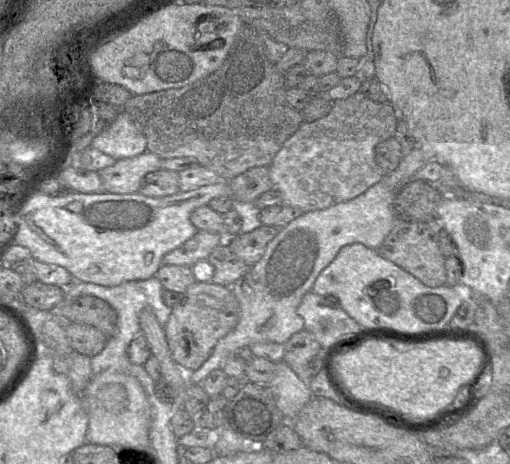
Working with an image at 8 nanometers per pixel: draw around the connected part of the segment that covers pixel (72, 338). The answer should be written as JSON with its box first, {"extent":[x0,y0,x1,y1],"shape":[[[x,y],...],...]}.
{"extent":[65,323,108,357],"shape":[[[65,323],[65,332],[71,348],[88,357],[99,354],[108,340],[101,331],[84,324]]]}

